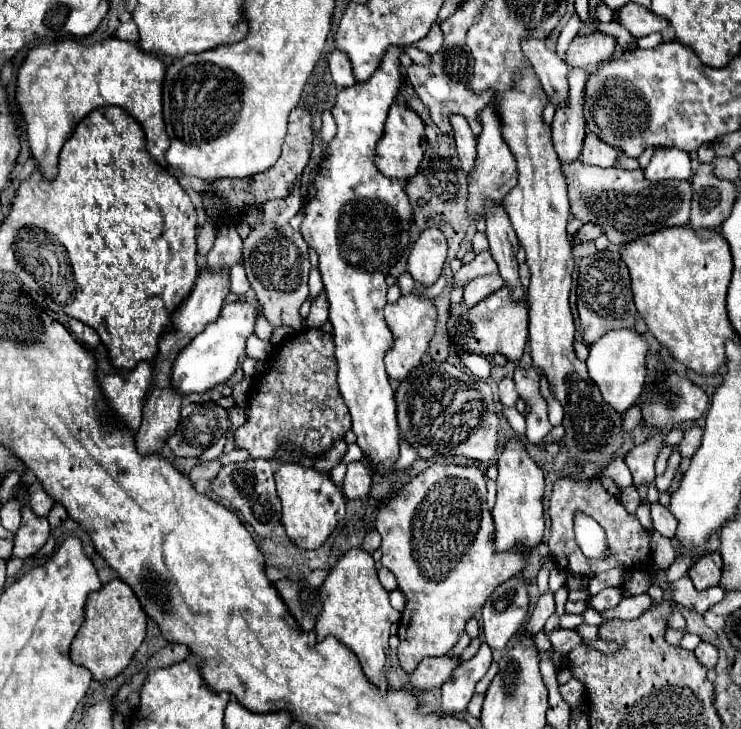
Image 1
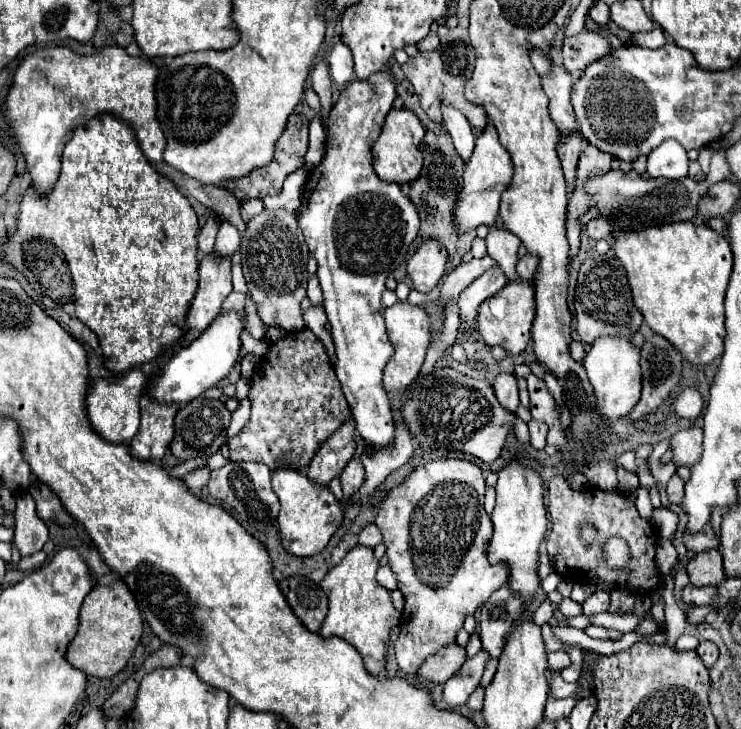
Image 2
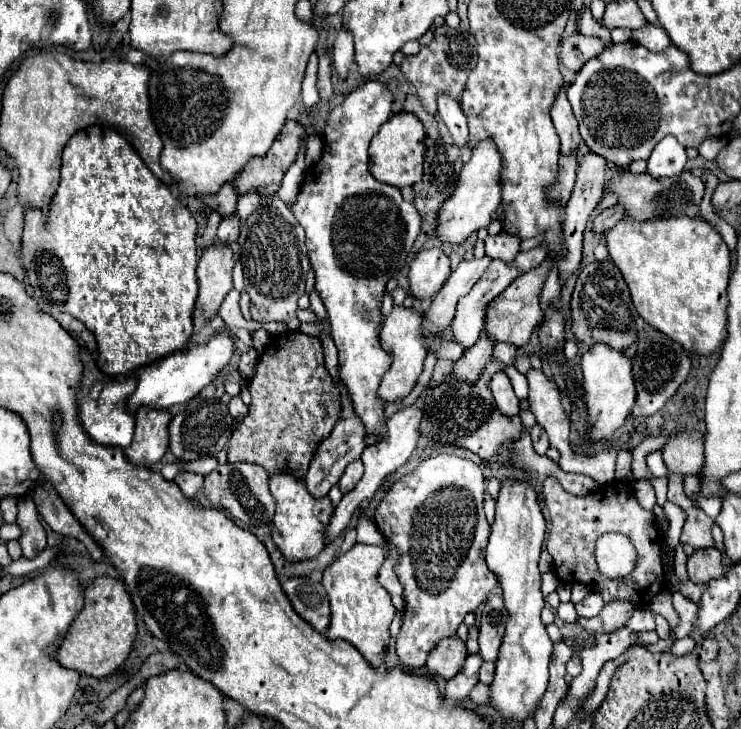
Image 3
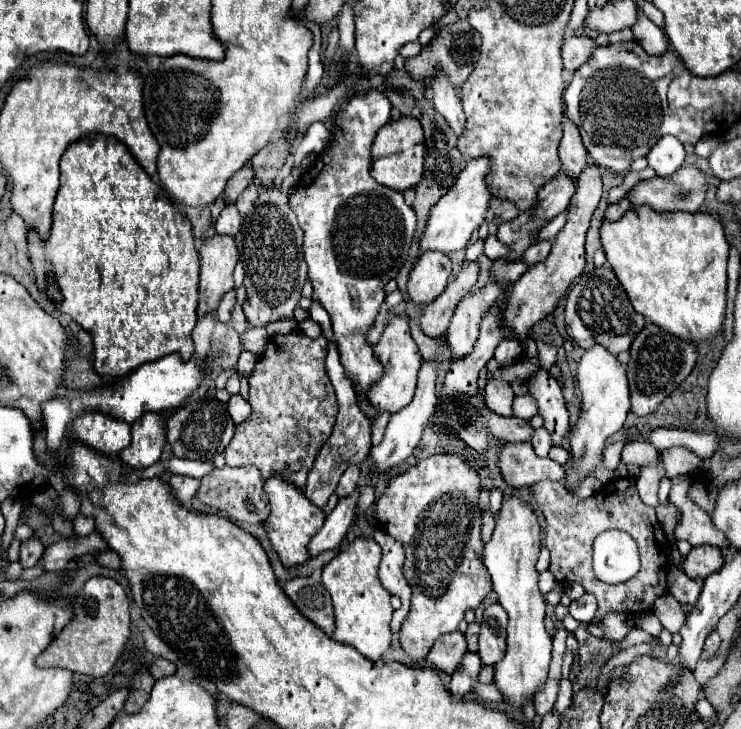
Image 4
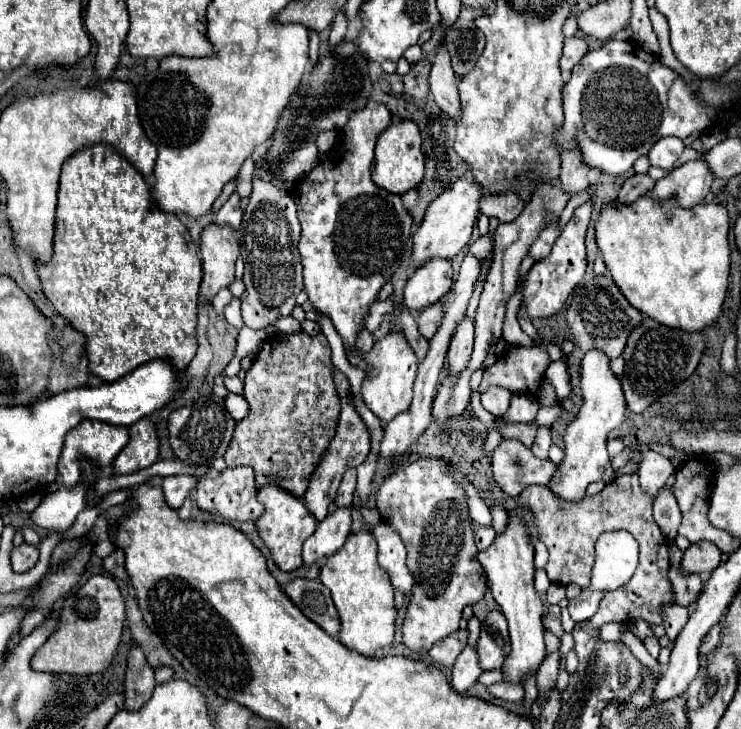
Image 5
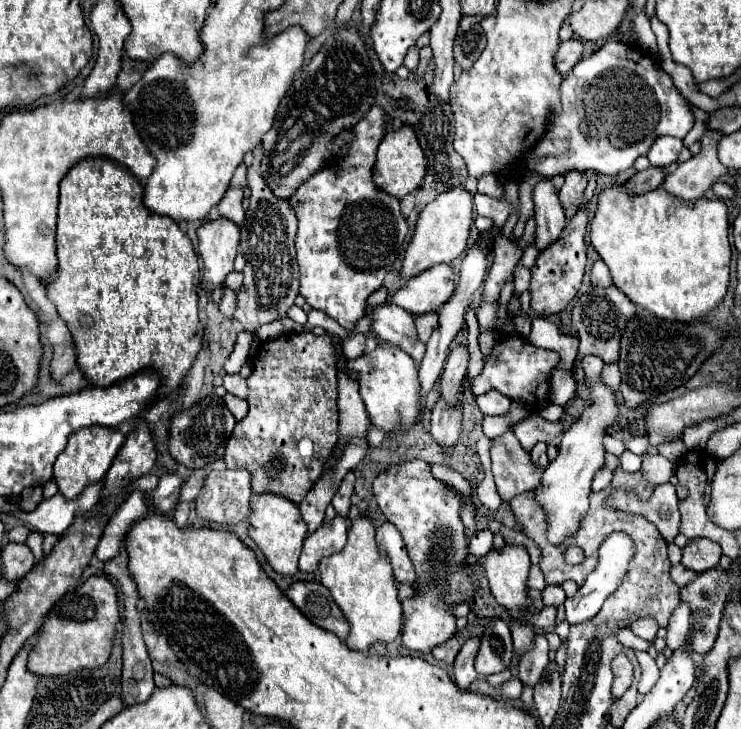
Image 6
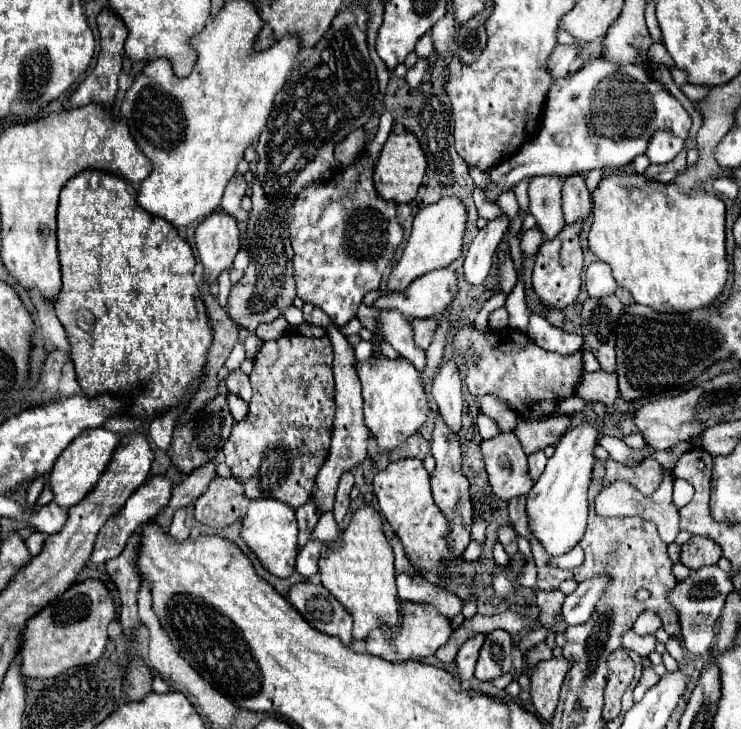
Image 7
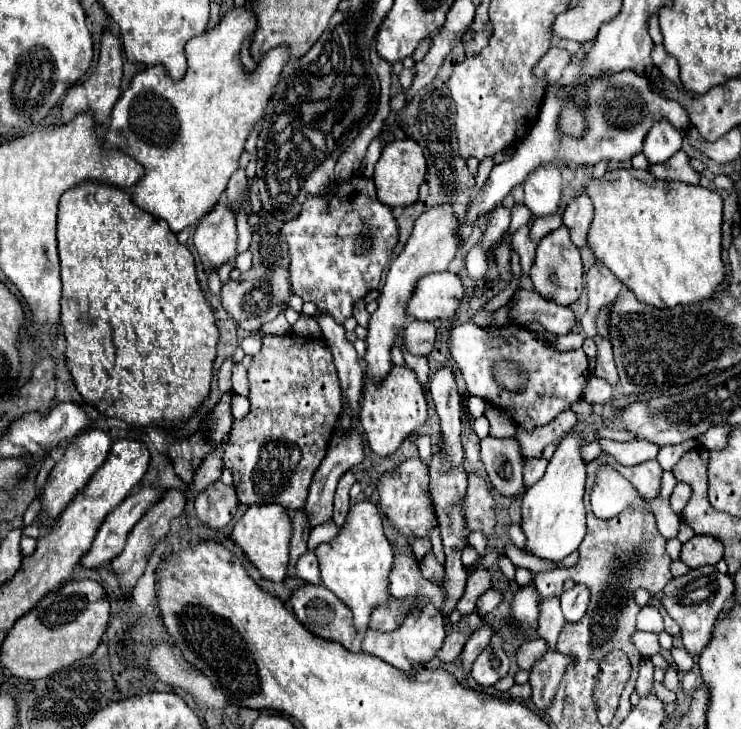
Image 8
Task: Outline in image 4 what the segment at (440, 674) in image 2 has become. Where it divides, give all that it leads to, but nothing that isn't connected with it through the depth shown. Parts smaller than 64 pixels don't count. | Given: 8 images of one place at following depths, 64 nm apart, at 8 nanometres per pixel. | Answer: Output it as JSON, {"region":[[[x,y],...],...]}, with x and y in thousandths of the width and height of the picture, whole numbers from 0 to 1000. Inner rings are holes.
{"region":[[[621,864],[610,867],[610,870],[599,870],[596,875],[588,878],[588,883],[583,886],[580,897],[578,897],[578,908],[599,922],[599,925],[610,925],[615,919],[615,914],[621,911],[621,903],[629,894],[629,875]]]}

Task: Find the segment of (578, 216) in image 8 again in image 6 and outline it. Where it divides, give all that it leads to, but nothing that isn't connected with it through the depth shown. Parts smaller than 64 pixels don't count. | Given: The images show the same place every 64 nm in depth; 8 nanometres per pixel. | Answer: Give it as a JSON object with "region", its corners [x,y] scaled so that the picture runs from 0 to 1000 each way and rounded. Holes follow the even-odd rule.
{"region":[[[767,236],[761,241],[761,252],[756,258],[756,280],[764,288],[764,299],[769,302],[783,285],[788,285],[788,261],[791,261],[791,239],[788,236]]]}

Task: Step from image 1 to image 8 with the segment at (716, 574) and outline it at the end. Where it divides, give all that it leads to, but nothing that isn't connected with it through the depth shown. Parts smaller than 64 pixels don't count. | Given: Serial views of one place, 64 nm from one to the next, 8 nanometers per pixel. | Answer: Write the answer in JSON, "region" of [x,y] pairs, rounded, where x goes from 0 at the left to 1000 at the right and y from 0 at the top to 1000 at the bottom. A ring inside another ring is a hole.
{"region":[[[945,733],[945,735],[931,738],[920,749],[918,768],[928,774],[931,779],[942,779],[950,774],[969,774],[974,760],[977,760],[977,746],[972,741],[955,733]]]}

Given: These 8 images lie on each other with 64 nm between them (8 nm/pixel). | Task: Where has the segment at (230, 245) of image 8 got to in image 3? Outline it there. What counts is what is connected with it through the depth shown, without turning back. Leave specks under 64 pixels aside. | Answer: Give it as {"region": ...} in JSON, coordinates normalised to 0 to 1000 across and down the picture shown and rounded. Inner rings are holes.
{"region":[[[289,332],[273,343],[265,370],[270,401],[262,422],[262,455],[294,431],[300,412],[313,398],[313,368],[316,346],[308,335]]]}

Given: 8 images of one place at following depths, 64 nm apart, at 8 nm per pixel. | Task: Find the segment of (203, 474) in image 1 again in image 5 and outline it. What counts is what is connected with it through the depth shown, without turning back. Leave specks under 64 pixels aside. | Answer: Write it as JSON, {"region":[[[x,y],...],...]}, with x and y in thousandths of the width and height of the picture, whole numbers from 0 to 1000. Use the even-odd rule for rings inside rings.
{"region":[[[238,650],[238,653],[224,653],[221,664],[219,664],[219,675],[221,675],[221,686],[224,691],[238,700],[246,694],[246,689],[251,686],[251,680],[256,680],[256,675],[265,669],[267,658],[262,653],[254,650]]]}

